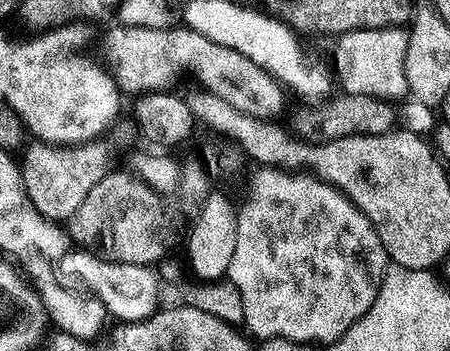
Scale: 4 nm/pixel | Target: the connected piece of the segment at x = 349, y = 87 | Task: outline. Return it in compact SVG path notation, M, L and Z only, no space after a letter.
M381 27L349 31L337 36L341 90L348 95L367 95L387 101L402 101L408 95L404 57L408 53L408 34L401 27Z

